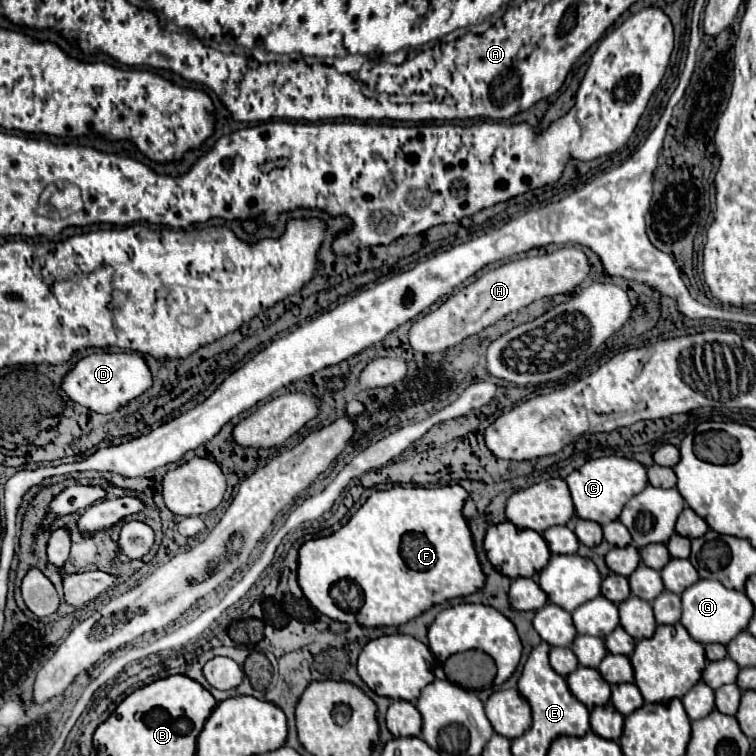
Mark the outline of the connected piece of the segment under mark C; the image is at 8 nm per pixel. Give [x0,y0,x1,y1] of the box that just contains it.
[565,456,647,526]

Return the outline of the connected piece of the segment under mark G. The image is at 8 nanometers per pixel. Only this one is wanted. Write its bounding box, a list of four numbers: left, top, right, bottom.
[681,580,753,644]

